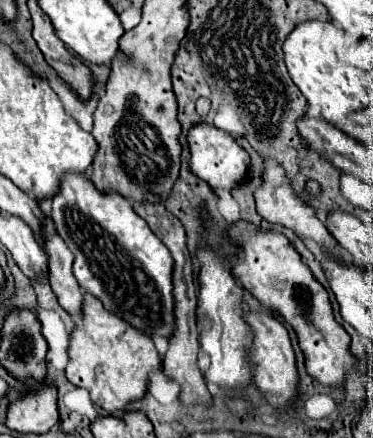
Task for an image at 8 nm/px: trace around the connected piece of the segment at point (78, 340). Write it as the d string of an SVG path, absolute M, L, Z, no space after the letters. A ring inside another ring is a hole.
M83 293L81 321L83 323L75 325L69 335L69 363L65 367L67 379L77 387L85 387L91 401L101 409L113 415L123 415L129 401L137 401L145 395L149 383L147 373L161 367L159 353L149 335L133 329L115 313L109 313L101 301L89 293Z

